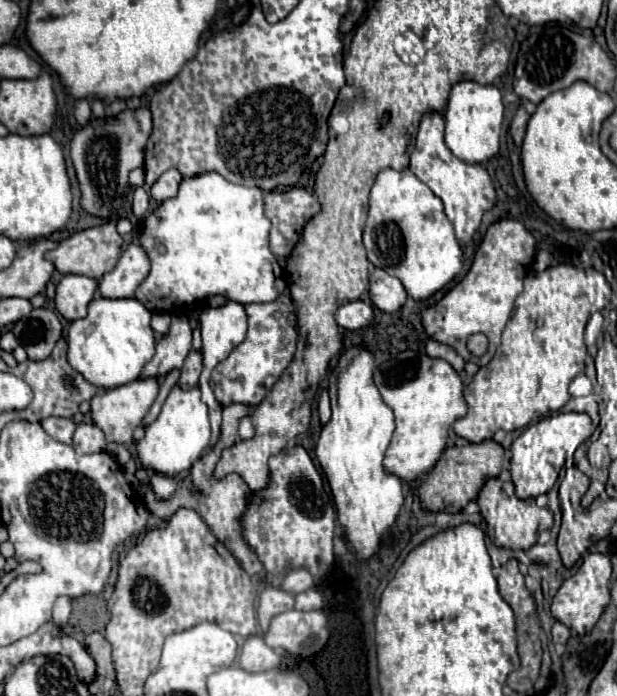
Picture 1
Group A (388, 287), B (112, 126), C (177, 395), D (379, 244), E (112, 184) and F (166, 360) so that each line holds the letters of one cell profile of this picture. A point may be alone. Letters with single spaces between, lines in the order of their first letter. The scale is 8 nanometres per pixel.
A
B E
C
D
F

